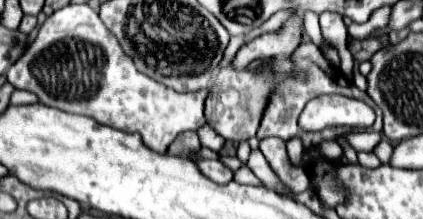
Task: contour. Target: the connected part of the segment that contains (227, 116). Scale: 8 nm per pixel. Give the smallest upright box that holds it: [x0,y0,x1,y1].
[206,59,304,141]

